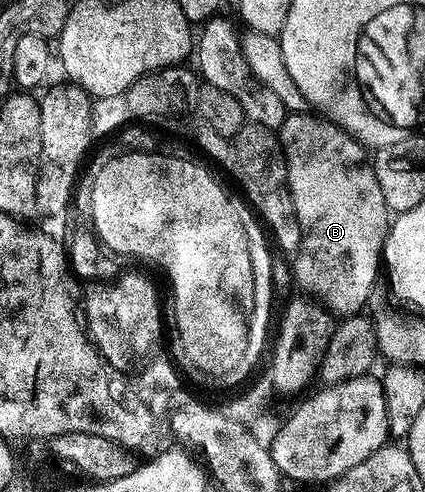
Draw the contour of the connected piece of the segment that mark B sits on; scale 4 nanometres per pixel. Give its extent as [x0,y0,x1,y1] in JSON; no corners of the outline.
[277,113,393,317]

